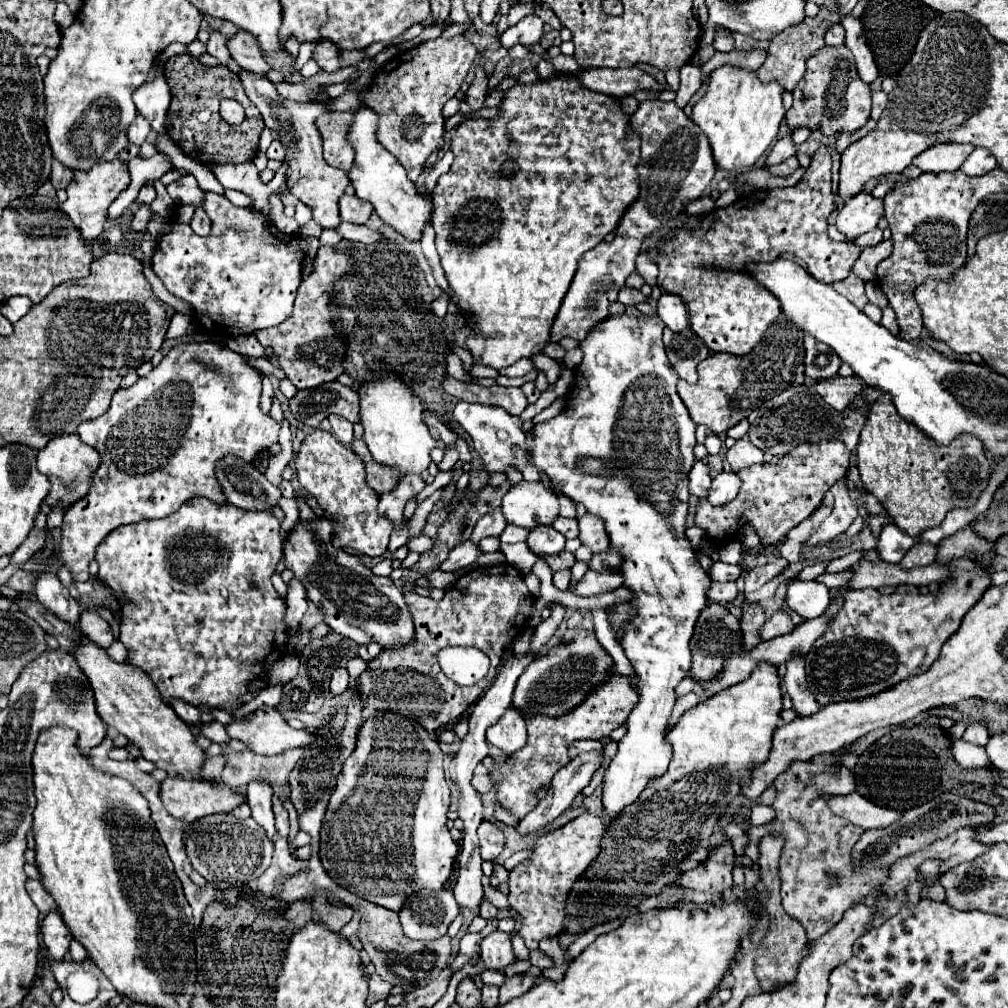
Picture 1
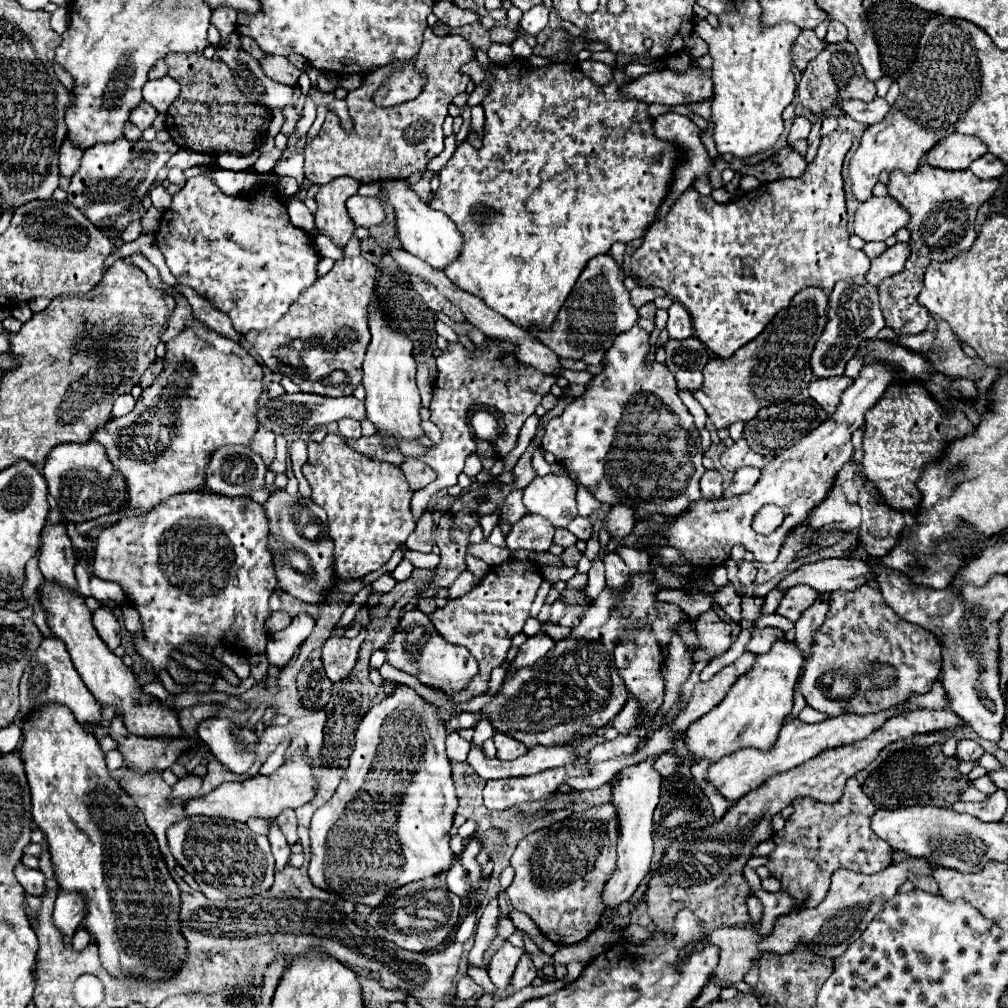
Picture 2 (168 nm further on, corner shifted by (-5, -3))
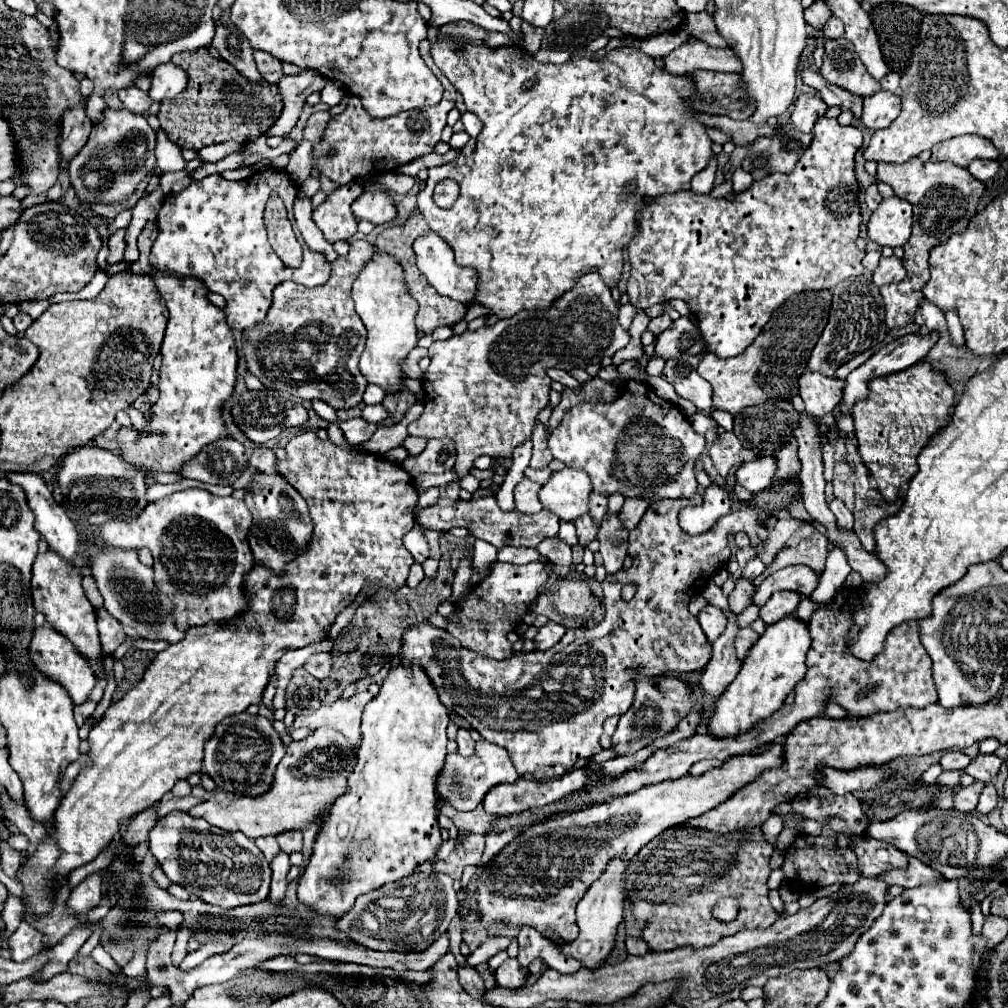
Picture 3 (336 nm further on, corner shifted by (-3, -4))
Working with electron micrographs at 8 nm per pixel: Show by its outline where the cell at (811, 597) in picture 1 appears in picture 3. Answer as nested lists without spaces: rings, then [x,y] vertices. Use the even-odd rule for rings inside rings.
[[[778,591],[770,597],[770,601],[760,609],[760,619],[764,619],[766,625],[778,623],[784,617],[792,615],[800,603],[800,595],[792,591]]]

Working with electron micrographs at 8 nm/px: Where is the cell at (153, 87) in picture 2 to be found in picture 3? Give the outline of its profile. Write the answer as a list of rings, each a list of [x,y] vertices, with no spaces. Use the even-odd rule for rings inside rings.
[[[164,63],[152,71],[152,85],[148,97],[158,103],[164,99],[174,99],[180,91],[184,91],[186,83],[188,75],[184,69],[172,63]]]

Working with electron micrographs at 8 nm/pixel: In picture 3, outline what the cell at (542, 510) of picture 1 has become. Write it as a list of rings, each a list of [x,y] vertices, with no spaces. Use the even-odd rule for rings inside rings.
[[[562,469],[552,473],[542,485],[538,499],[544,509],[558,515],[560,521],[574,521],[588,513],[588,495],[592,491],[590,477],[580,469]]]

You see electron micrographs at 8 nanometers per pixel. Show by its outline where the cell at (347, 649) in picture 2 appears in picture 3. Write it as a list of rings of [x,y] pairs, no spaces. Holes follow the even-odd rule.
[[[314,653],[306,663],[304,669],[314,675],[316,679],[326,679],[332,671],[332,653]]]

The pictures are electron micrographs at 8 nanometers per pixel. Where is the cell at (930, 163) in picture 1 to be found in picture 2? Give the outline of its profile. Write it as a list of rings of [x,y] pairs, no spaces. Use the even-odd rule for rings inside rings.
[[[950,134],[942,138],[928,154],[926,160],[932,166],[944,170],[966,170],[976,158],[988,152],[986,144],[980,138],[964,136],[964,134]]]

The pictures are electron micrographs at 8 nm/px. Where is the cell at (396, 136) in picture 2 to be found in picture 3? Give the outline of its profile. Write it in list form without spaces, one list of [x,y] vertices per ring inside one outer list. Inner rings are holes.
[[[424,39],[420,43],[420,55],[422,55],[424,63],[428,67],[432,67],[434,75],[444,85],[442,101],[428,109],[412,109],[408,113],[398,113],[396,117],[386,117],[386,119],[376,117],[374,119],[362,107],[360,97],[350,97],[348,107],[340,115],[330,119],[330,123],[324,129],[324,135],[320,137],[320,141],[314,143],[312,161],[320,175],[328,177],[330,181],[334,181],[338,185],[346,185],[346,183],[352,183],[362,177],[378,177],[380,173],[396,171],[400,165],[406,165],[406,163],[434,151],[434,145],[440,141],[440,133],[446,125],[446,115],[454,107],[456,89],[442,75],[442,71],[434,65],[428,39]]]

